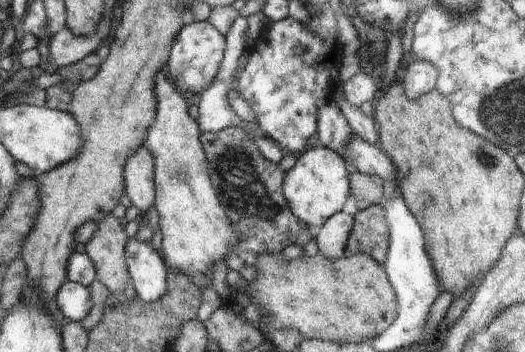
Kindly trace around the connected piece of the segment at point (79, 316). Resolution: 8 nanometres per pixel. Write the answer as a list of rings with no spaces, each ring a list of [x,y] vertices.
[[[70,280],[61,285],[56,301],[60,313],[68,322],[81,322],[93,308],[90,287]]]

